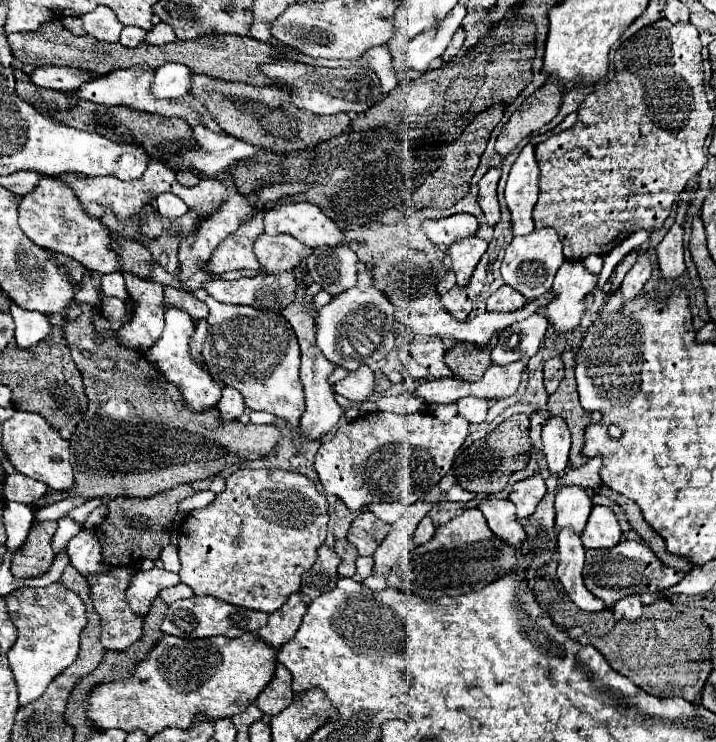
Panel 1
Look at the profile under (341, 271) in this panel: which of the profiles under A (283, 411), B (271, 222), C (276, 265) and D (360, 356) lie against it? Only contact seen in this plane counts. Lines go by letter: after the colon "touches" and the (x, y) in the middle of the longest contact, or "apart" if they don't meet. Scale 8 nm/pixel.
A: apart
B: touches (324, 246)
C: touches (307, 256)
D: touches (349, 288)

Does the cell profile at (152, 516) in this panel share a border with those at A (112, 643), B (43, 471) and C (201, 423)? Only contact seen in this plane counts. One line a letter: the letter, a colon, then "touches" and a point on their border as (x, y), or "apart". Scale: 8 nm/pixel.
A: touches (121, 566)
B: apart
C: touches (150, 495)

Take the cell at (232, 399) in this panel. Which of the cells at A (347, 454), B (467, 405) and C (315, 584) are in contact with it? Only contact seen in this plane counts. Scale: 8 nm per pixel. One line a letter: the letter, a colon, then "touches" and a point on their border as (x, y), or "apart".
A: apart
B: apart
C: apart

